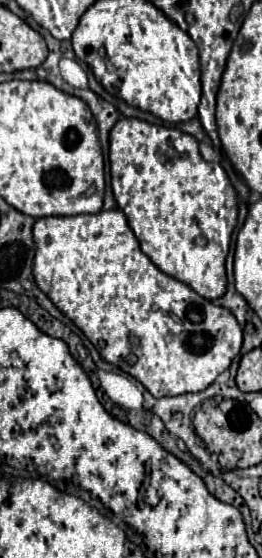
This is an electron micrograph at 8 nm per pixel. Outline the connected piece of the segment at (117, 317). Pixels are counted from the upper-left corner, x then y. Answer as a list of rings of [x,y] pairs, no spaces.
[[[123,211],[41,217],[33,225],[33,241],[37,287],[95,347],[101,347],[105,359],[119,363],[121,357],[135,355],[135,365],[125,373],[141,381],[153,397],[207,389],[239,353],[243,331],[237,319],[157,269],[139,249]]]

